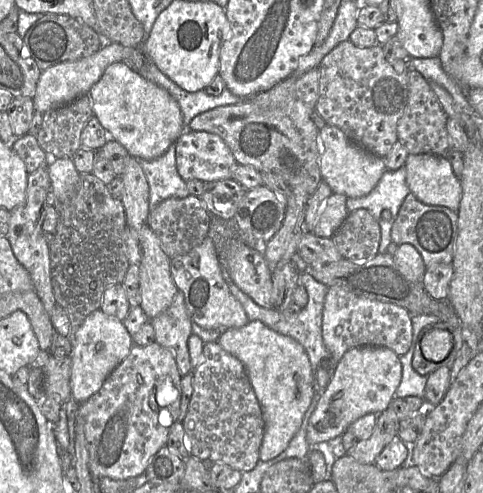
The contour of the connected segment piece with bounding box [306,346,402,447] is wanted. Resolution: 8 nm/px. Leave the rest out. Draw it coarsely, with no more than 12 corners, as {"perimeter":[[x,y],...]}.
{"perimeter":[[375,346],[348,350],[308,421],[308,444],[341,436],[386,410],[400,358]]}

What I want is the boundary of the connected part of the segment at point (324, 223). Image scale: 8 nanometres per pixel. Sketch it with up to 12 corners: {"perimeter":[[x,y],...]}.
{"perimeter":[[334,193],[319,210],[313,229],[333,237],[349,214],[346,196]]}

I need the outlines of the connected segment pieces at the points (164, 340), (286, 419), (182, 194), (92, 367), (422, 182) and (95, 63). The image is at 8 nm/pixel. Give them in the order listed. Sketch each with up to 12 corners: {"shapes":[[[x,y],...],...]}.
{"shapes":[[[183,292],[150,321],[155,342],[173,353],[180,375],[192,372],[193,321]],[[260,321],[218,343],[264,419],[259,459],[287,448],[314,397],[309,357]],[[174,143],[156,159],[138,159],[149,184],[150,212],[190,195]],[[90,313],[71,352],[72,398],[84,403],[126,358],[133,338]],[[409,154],[409,190],[458,212],[461,182],[446,157]],[[104,43],[42,71],[33,98],[45,113],[88,94],[134,49]]]}

